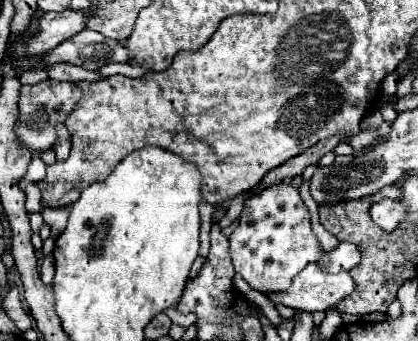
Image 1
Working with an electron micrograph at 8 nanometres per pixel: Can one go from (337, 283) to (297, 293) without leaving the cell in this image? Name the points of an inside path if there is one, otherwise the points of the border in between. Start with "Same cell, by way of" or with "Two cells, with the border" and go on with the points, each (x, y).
Same cell, by way of (318, 289)

